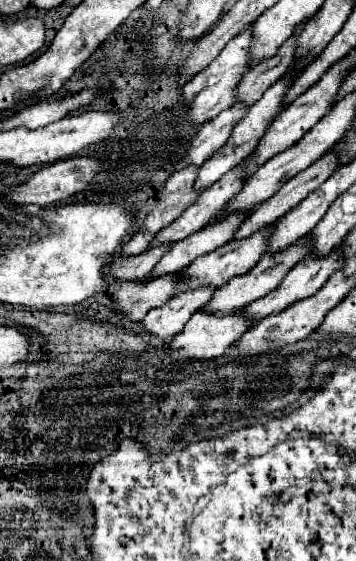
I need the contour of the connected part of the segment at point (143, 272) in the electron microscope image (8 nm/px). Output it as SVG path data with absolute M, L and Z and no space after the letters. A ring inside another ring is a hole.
M160 243L154 245L150 249L146 249L140 255L130 255L130 257L116 257L114 263L110 265L110 273L122 281L126 279L142 279L146 277L152 267L156 267L156 263L164 257L164 253L168 253L168 249L172 247L172 243Z

